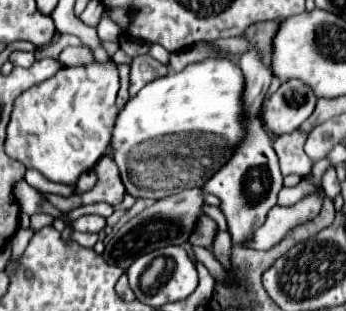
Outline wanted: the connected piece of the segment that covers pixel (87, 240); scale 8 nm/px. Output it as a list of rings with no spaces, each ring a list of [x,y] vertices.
[[[72,228],[70,238],[72,238],[76,244],[84,246],[84,248],[92,248],[92,246],[98,242],[98,234],[80,234],[80,232],[76,232],[74,228]]]

